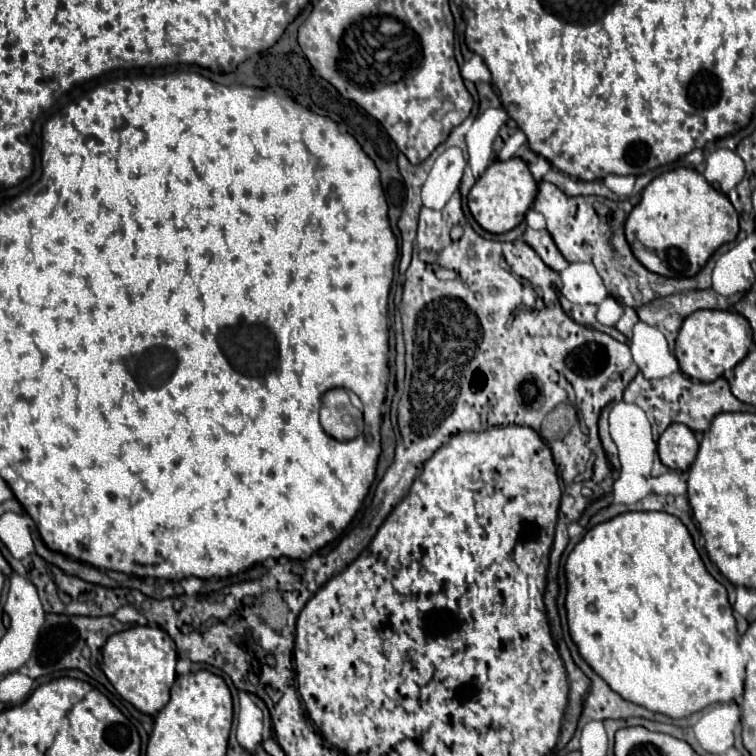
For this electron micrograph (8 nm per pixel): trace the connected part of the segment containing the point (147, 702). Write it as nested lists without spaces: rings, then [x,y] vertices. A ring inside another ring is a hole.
[[[130,627],[114,633],[102,647],[102,671],[120,693],[122,699],[132,703],[138,711],[156,715],[170,699],[170,687],[176,679],[176,645],[170,635],[160,627]]]

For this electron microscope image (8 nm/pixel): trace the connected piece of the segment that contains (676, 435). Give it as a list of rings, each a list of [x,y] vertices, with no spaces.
[[[672,423],[658,439],[658,455],[660,461],[674,471],[688,471],[692,461],[696,459],[698,441],[688,427],[682,423]]]

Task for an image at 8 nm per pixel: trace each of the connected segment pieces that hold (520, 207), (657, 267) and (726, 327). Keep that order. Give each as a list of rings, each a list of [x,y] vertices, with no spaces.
[[[514,157],[508,161],[494,161],[482,177],[474,183],[474,187],[468,193],[468,209],[476,223],[488,231],[488,233],[506,233],[514,229],[530,209],[534,197],[536,197],[536,181],[528,171],[528,165]]]
[[[678,167],[658,175],[650,181],[642,193],[640,203],[632,209],[626,221],[626,239],[636,259],[652,273],[664,277],[692,277],[696,275],[710,255],[724,243],[734,241],[738,235],[738,213],[728,197],[716,191],[696,169]]]
[[[694,311],[688,315],[676,337],[674,355],[680,371],[698,381],[714,381],[724,371],[734,369],[752,345],[752,329],[746,317],[732,311]]]

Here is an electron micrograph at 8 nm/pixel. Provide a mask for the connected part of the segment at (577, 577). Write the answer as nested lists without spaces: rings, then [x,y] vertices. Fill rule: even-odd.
[[[664,511],[654,513],[622,513],[614,517],[608,523],[600,523],[592,527],[586,537],[574,547],[566,561],[566,579],[568,579],[568,597],[566,597],[566,609],[568,609],[568,627],[574,643],[578,645],[580,655],[584,661],[616,691],[618,695],[624,695],[624,699],[632,699],[632,703],[640,703],[642,707],[648,707],[650,711],[680,719],[688,717],[700,709],[704,709],[710,703],[726,703],[734,701],[744,691],[744,657],[738,645],[738,631],[736,621],[732,615],[732,607],[728,603],[726,589],[706,571],[700,555],[696,553],[696,547],[692,543],[692,537],[688,529],[682,525],[680,519],[674,515],[668,515]]]

